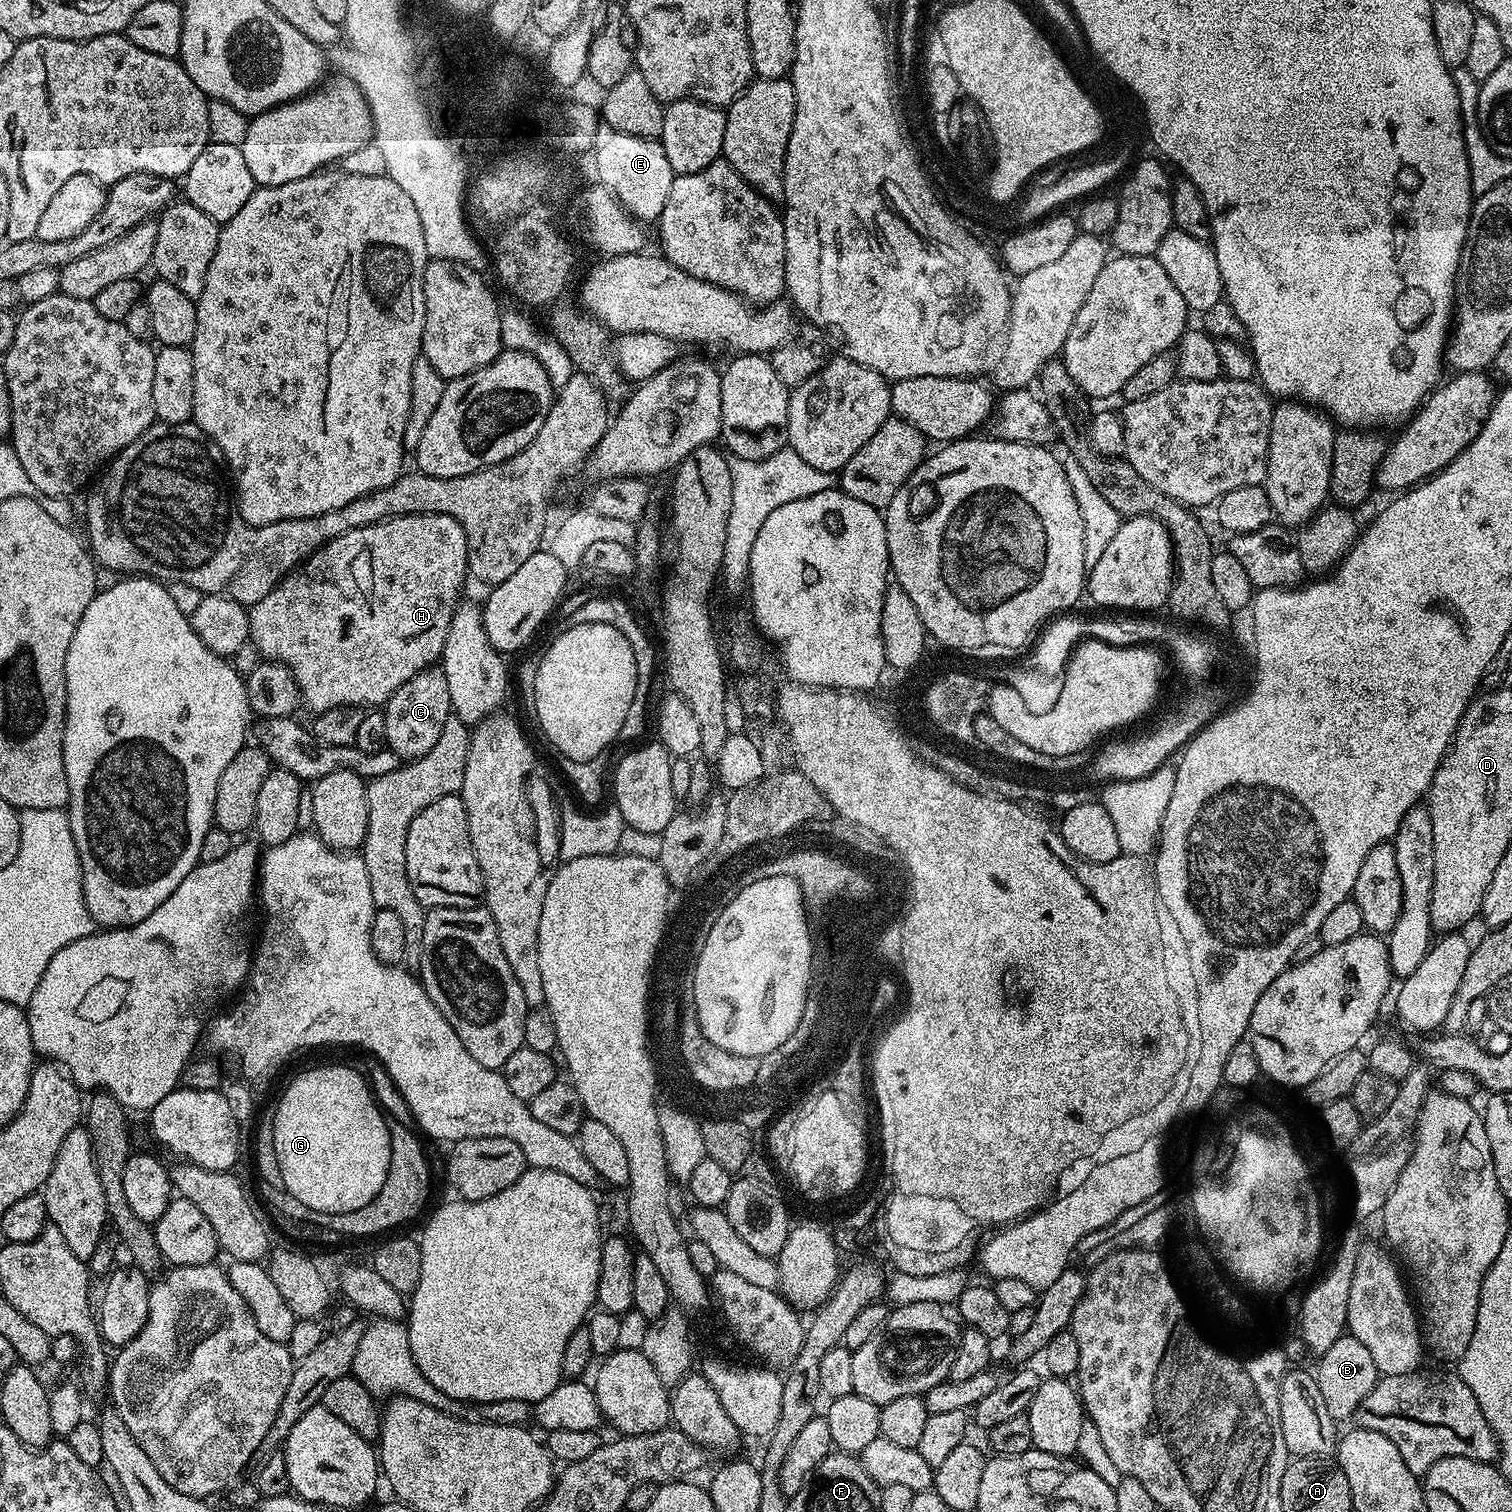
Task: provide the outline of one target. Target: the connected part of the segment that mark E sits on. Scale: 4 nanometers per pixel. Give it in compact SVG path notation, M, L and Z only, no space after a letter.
M612 132L606 136L594 149L599 183L609 188L617 202L637 220L659 221L662 206L666 206L666 194L670 194L674 179L670 162L666 162L666 150L662 150L659 139L634 138L621 132Z

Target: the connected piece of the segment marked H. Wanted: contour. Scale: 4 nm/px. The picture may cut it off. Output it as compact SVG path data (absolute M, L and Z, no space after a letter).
M422 514L421 516L395 516L370 526L362 526L358 530L350 530L329 544L324 544L313 556L308 557L298 568L292 569L284 579L279 580L262 598L262 602L248 608L248 634L251 643L255 644L264 660L274 660L292 670L300 687L303 703L308 704L312 714L319 714L331 708L350 708L353 706L383 706L387 704L394 690L402 686L402 682L410 682L414 674L423 668L431 668L443 657L446 646L446 634L450 634L450 618L454 618L454 610L461 603L460 591L464 588L464 579L470 576L468 562L468 543L464 527L454 518L442 514Z

